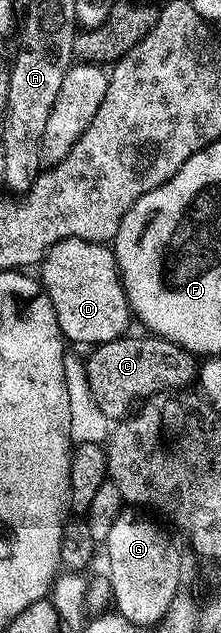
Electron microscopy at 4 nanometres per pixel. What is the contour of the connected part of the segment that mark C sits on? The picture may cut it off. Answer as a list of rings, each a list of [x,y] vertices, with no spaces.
[[[127,335],[103,345],[95,345],[89,350],[90,358],[85,358],[88,391],[104,415],[121,419],[131,412],[132,407],[168,389],[184,389],[196,377],[196,357],[181,345],[165,341],[162,337]]]

